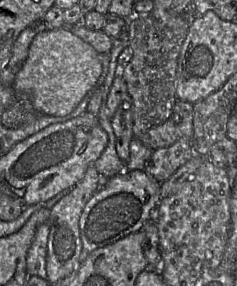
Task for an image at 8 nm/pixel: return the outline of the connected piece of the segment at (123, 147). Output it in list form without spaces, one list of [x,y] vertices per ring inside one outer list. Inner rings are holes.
[[[124,98],[111,119],[118,156],[126,163],[130,157],[130,143],[134,139],[132,100]]]

